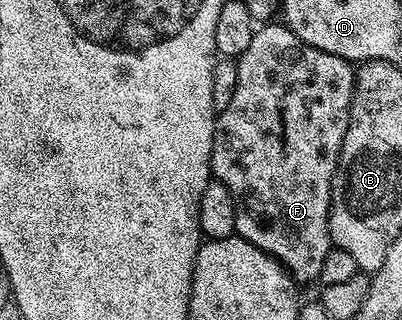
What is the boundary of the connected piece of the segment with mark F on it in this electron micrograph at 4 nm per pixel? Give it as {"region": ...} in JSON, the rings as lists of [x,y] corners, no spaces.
{"region":[[[279,22],[264,23],[237,63],[237,90],[233,90],[233,102],[215,117],[212,177],[233,194],[237,206],[235,230],[240,238],[275,257],[296,285],[318,281],[325,254],[329,254],[333,246],[329,213],[333,185],[339,172],[339,155],[351,117],[356,69],[352,61],[301,42],[297,34]]]}

